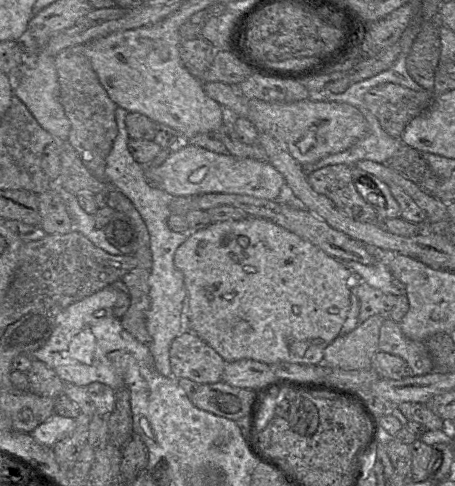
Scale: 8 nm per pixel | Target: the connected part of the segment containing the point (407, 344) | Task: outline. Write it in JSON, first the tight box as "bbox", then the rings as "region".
{"bbox":[378,318,434,376],"region":[[[389,318],[385,319],[380,329],[378,351],[402,358],[413,376],[423,376],[434,371],[426,343],[407,338],[399,324]]]}

